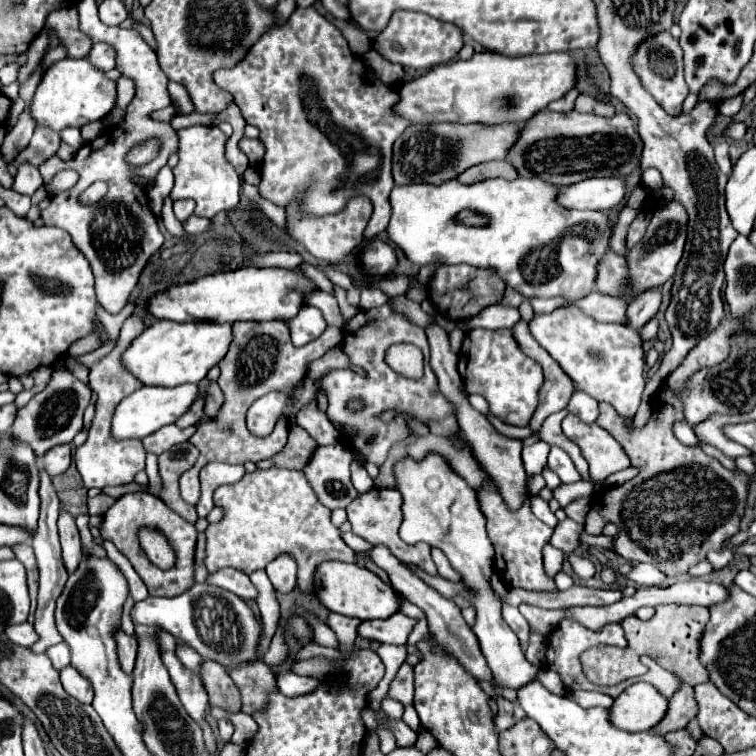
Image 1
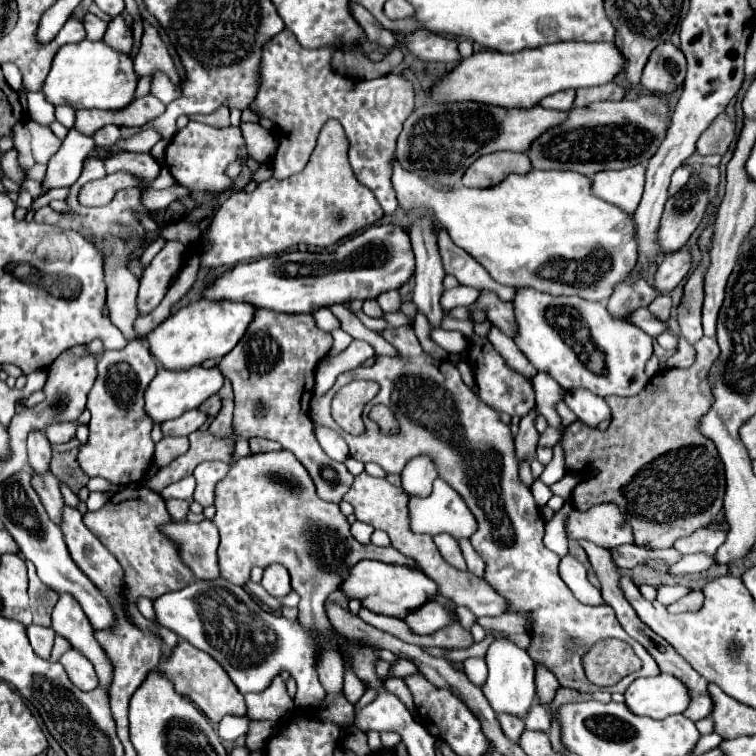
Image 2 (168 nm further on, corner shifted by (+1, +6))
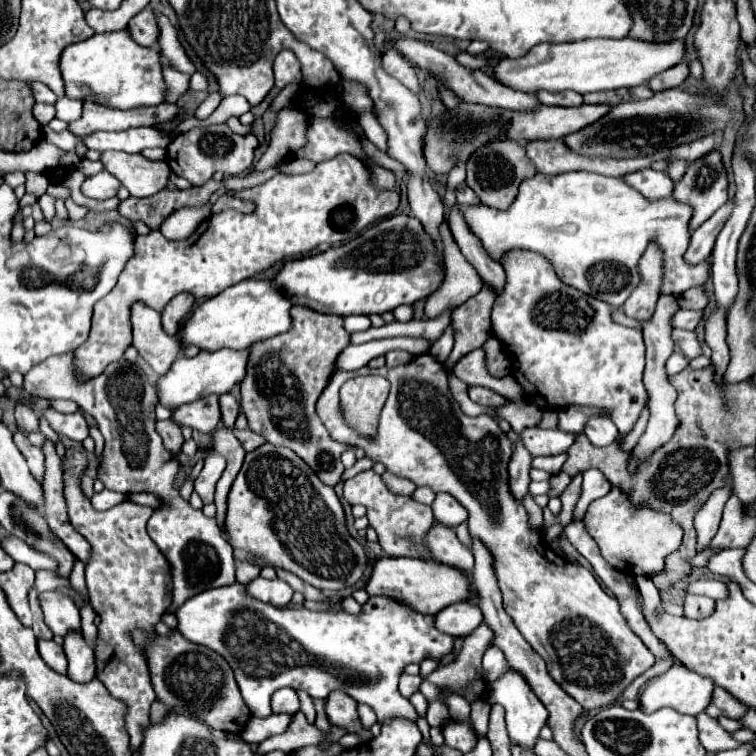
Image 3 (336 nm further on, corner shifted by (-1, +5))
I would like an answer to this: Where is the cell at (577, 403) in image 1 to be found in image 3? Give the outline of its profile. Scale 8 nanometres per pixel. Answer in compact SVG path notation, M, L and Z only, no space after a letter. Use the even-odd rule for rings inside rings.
M594 416L588 420L584 434L594 446L608 446L618 440L618 430L610 418L604 416Z

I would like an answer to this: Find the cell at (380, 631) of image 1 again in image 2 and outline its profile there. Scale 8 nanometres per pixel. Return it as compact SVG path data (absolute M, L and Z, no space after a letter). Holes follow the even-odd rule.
M428 601L426 605L422 605L422 609L418 609L418 613L410 613L410 617L406 617L402 621L416 635L430 635L430 633L450 625L452 617L442 605L438 605L434 601Z

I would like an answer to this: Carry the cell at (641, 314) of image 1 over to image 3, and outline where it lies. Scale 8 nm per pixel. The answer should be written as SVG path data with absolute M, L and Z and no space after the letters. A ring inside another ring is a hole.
M728 200L702 226L698 226L694 230L690 246L688 246L688 252L686 252L686 262L692 262L692 264L698 262L700 264L700 262L704 262L710 256L712 246L716 242L716 236L720 234L724 222L728 220L728 214L732 214L732 206L734 206L734 202Z

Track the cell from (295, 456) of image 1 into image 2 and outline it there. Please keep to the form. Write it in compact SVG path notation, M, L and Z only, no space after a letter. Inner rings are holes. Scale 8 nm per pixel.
M252 439L250 441L250 449L252 453L268 453L268 451L282 451L282 447L278 443L266 441L266 439Z

